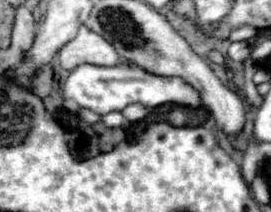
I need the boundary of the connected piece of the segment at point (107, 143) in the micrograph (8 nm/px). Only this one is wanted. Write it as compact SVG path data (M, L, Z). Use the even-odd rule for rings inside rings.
M109 129L107 133L101 135L99 147L105 153L105 151L111 151L113 147L117 147L121 141L125 141L125 131L121 131L121 129Z

